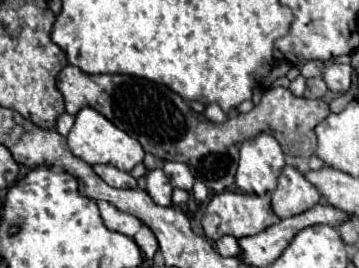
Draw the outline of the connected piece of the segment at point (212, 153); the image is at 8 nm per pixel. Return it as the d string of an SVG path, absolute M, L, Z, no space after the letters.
M65 66L59 72L57 88L63 94L65 110L69 114L75 116L85 106L95 108L117 128L123 128L123 132L139 140L145 152L159 160L175 160L187 164L193 176L207 184L207 188L213 192L223 192L235 184L239 148L243 140L261 132L271 132L271 136L279 140L285 154L309 158L317 148L313 128L329 114L329 106L323 100L305 100L293 96L287 88L269 88L251 112L229 118L223 124L215 124L195 114L191 106L167 86L123 74L89 76L75 66Z

